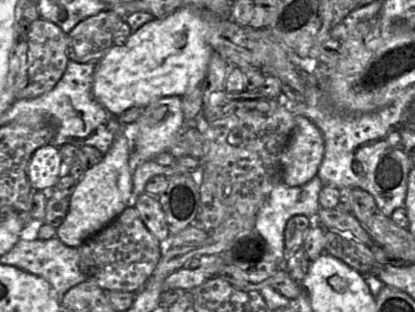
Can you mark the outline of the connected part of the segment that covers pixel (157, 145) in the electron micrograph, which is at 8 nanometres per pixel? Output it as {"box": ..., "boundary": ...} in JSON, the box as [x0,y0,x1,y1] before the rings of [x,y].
{"box":[130,96,185,177],"boundary":[[[179,96],[163,97],[144,108],[136,121],[134,150],[130,156],[131,177],[137,165],[168,152],[174,139],[182,134],[185,118],[181,99]]]}

